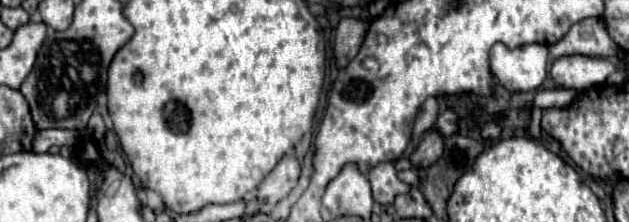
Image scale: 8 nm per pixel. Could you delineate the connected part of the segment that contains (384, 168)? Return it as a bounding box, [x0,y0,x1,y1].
[368,162,410,206]

